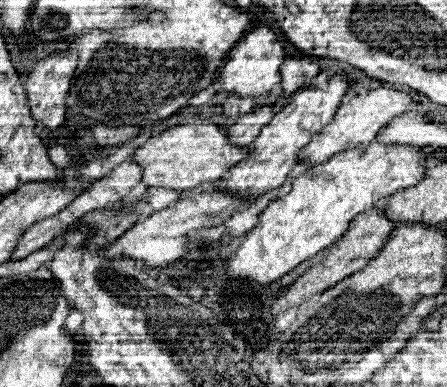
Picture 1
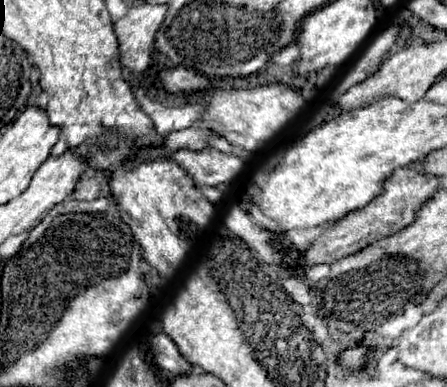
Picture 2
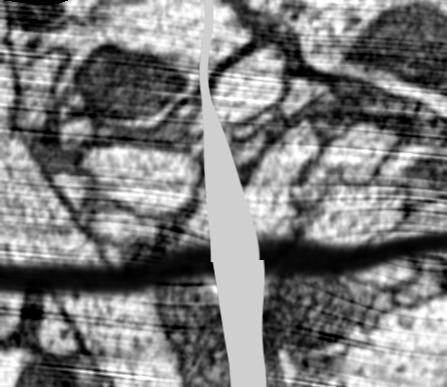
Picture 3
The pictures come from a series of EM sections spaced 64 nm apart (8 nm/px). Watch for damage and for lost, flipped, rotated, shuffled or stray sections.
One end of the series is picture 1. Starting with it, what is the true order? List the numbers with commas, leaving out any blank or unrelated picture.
1, 2, 3

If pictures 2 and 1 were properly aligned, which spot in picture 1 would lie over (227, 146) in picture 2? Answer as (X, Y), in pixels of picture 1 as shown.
(138, 191)

